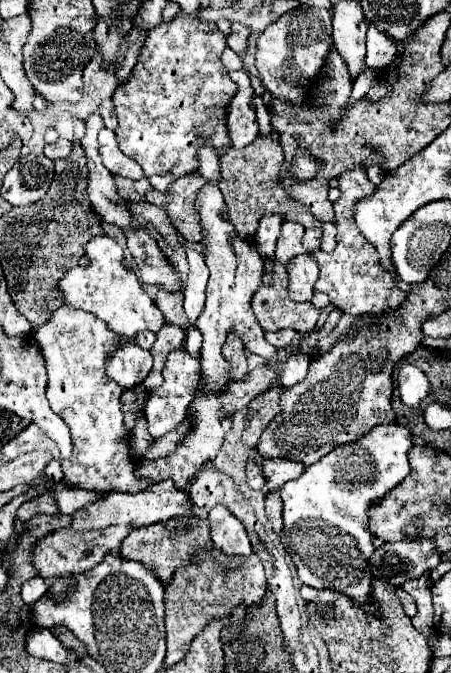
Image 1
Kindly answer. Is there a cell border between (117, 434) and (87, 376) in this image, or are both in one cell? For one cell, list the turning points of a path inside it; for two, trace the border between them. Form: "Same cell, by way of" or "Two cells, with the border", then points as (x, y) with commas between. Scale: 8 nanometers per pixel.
Same cell, by way of (90, 407)

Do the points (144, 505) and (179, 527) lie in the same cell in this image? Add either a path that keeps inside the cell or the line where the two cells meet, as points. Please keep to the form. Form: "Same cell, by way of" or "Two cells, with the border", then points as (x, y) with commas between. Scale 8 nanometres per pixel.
Two cells, with the border (118, 553), (124, 538), (132, 530), (180, 516), (193, 515)

